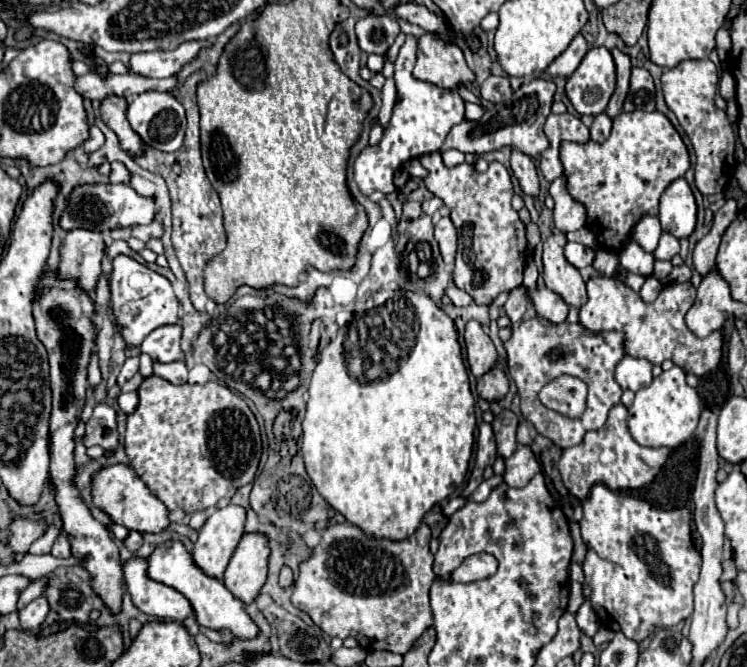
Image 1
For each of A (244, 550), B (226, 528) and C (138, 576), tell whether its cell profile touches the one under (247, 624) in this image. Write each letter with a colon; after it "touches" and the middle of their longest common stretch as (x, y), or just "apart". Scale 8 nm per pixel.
A: touches (232, 594)
B: touches (202, 569)
C: touches (169, 586)

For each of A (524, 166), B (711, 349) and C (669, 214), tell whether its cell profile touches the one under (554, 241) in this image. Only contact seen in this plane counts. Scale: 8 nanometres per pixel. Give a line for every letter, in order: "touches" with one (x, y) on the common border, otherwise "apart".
A: apart
B: touches (586, 296)
C: apart

